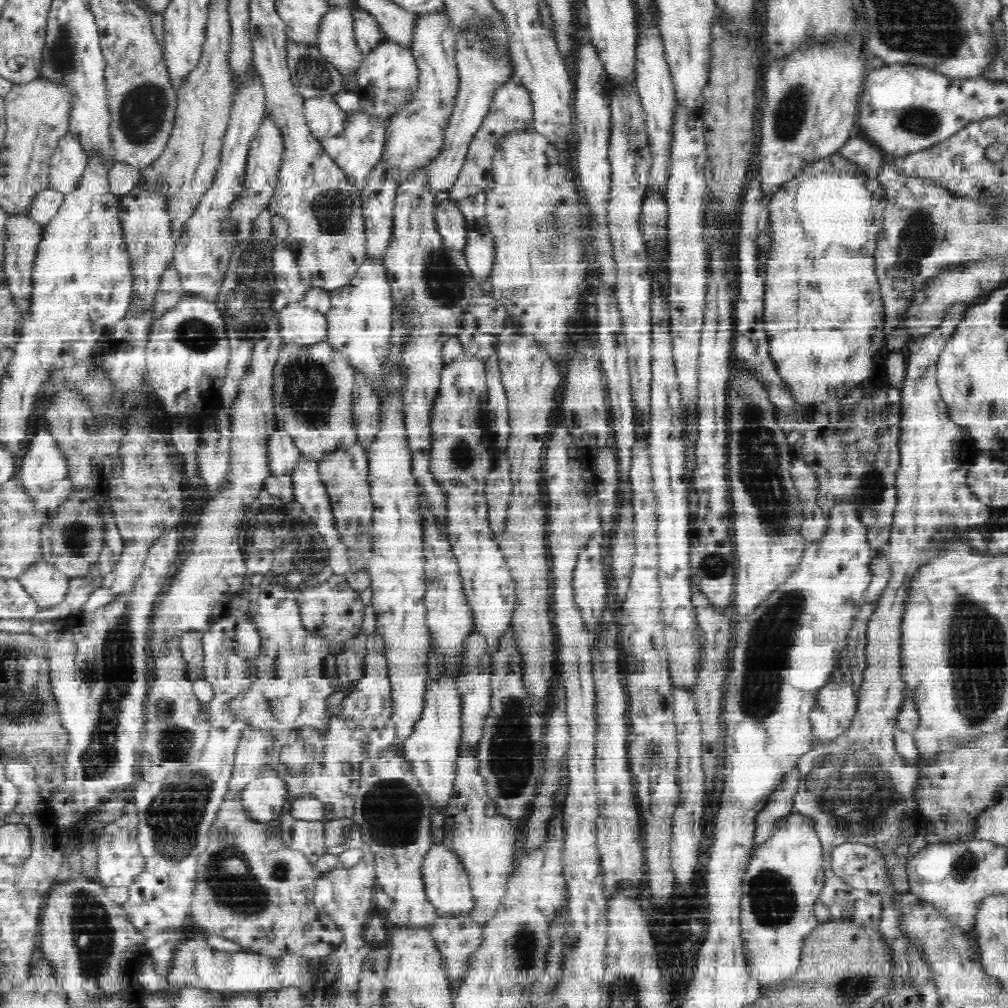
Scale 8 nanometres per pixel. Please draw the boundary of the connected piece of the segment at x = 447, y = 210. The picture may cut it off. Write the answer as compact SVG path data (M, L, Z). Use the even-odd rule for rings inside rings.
M450 200L440 203L435 209L435 219L438 232L443 236L443 243L449 248L463 251L468 242L468 221L457 202Z

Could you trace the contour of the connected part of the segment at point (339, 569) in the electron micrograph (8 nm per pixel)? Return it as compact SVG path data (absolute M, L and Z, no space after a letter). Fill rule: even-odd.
M302 457L299 460L296 470L292 473L292 480L294 480L294 494L296 494L296 502L302 504L302 510L306 516L310 516L312 524L316 524L316 536L320 536L320 540L324 540L324 552L330 550L330 568L334 570L334 574L344 574L350 570L350 562L348 562L348 554L346 554L346 546L340 540L340 534L334 526L334 514L332 514L332 504L328 500L328 492L320 480L319 461L308 460ZM322 534L322 536L320 535Z

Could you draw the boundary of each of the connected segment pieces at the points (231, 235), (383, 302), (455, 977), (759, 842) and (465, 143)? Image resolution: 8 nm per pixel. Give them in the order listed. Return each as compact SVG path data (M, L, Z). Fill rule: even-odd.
M254 58L248 69L236 73L231 114L224 135L220 162L212 187L204 193L183 235L175 240L173 267L180 275L180 284L186 297L201 296L215 301L224 282L230 256L237 243L237 222L232 220L231 206L239 203L249 192L246 189L246 171L252 139L267 111L267 92L262 77L254 67Z
M366 254L360 268L352 276L352 280L346 286L334 291L331 295L331 307L325 314L328 321L327 341L344 356L349 358L350 364L359 368L367 374L367 377L374 383L380 374L380 368L384 364L384 352L388 348L388 336L391 334L392 321L392 300L390 281L388 280L387 268L382 256L371 256Z
M468 915L437 918L431 935L444 965L444 975L458 985L468 972L474 950L480 946L482 927Z
M793 768L784 775L781 783L767 797L764 808L757 812L754 820L754 838L752 838L751 855L755 855L764 843L772 838L772 835L780 829L783 819L794 814L795 794L800 784L800 771Z
M470 24L468 29L455 29L455 58L460 72L460 90L454 114L449 120L445 134L444 150L426 168L427 190L432 195L448 191L456 183L465 156L468 154L470 141L490 112L495 102L496 91L499 91L503 84L515 79L509 48L504 45L494 45L484 32L486 31L480 29L477 24Z

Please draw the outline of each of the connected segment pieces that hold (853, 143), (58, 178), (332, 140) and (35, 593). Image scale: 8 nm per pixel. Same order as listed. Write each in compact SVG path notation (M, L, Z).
M861 135L855 139L848 139L839 153L856 162L866 177L870 179L877 179L880 166L885 160L884 156L880 155L879 150L871 147Z
M68 130L60 137L51 158L50 184L64 194L72 192L82 177L88 159L79 135Z
M362 111L357 115L349 115L342 134L320 139L324 150L336 161L336 164L344 169L348 181L352 182L352 185L356 185L361 191L366 190L368 176L371 176L372 169L380 163L380 156L382 156L384 148L386 123Z
M48 562L36 564L24 576L17 579L24 589L35 598L39 608L55 607L68 596L71 579L62 575Z

